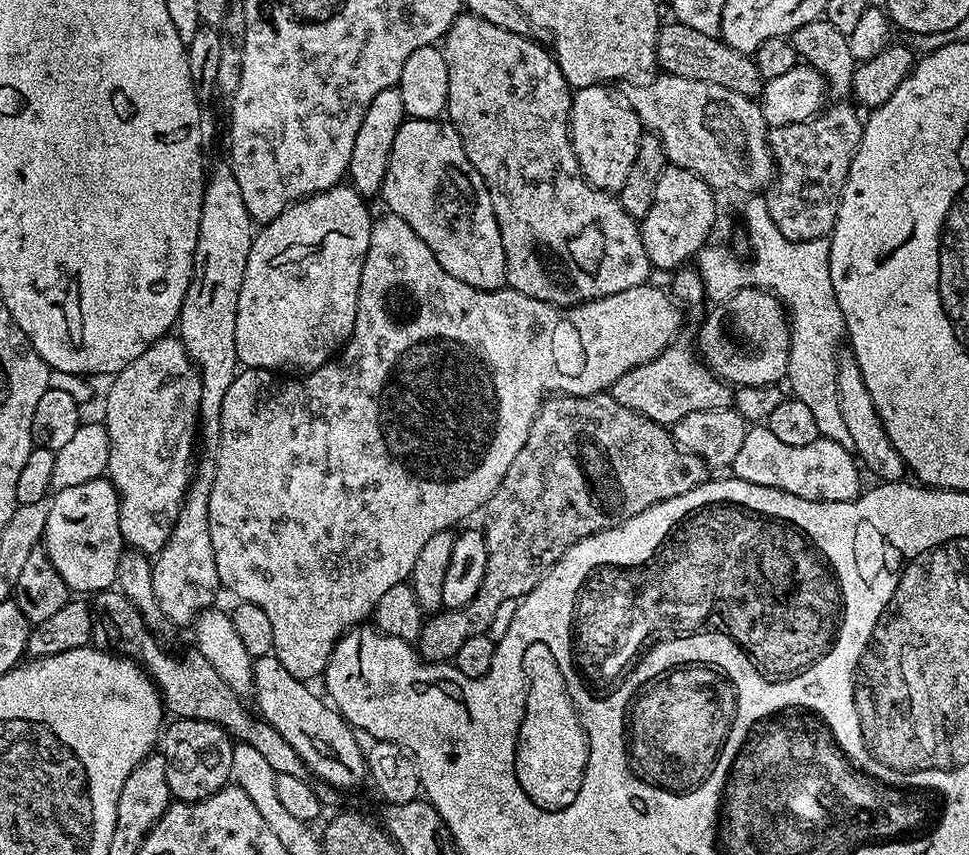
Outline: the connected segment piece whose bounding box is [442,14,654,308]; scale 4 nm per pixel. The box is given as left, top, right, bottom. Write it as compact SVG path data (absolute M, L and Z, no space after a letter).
M471 14L456 17L448 28L442 41L442 51L446 58L446 74L448 75L448 107L447 123L454 125L458 138L462 138L462 146L466 150L466 158L482 174L486 182L486 190L490 190L490 206L494 206L494 218L498 222L498 230L502 234L502 250L506 254L507 287L518 290L530 298L538 298L542 302L557 304L559 308L570 308L573 304L584 304L587 300L597 300L610 294L618 294L622 290L630 290L634 286L649 283L654 269L650 258L646 258L646 248L642 246L640 225L622 210L619 199L611 192L603 192L592 187L578 166L578 158L572 149L572 139L568 133L568 119L572 109L573 89L568 87L566 78L560 69L560 63L547 47L535 44L528 36L519 36L510 30L502 30L502 26L494 26L494 22L486 22Z

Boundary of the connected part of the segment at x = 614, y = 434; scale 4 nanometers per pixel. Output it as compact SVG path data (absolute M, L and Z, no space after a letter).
M611 394L598 396L549 395L541 404L538 414L530 426L530 434L526 434L526 442L522 446L522 450L518 450L518 458L514 458L514 462L510 462L510 470L506 470L506 478L502 478L498 490L494 490L494 494L482 509L482 517L484 516L482 531L486 538L486 574L482 586L478 590L478 594L464 608L441 610L425 619L424 625L420 628L418 641L421 660L425 662L448 662L455 658L462 642L466 642L466 638L474 638L487 633L488 623L494 618L494 610L498 610L498 606L502 606L502 602L519 601L530 590L534 590L534 586L538 586L540 577L554 568L562 558L562 554L566 554L566 550L570 550L570 546L574 546L582 538L618 526L622 522L634 518L634 514L642 514L642 510L650 510L650 506L654 506L658 502L666 502L666 498L678 498L678 494L686 494L690 490L702 486L709 479L710 469L704 460L684 451L676 443L671 431L665 425L654 422L650 418L622 406Z

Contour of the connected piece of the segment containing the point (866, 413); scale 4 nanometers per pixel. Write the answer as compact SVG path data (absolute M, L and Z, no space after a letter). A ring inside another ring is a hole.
M844 354L836 362L838 372L838 410L842 410L842 418L854 442L854 452L859 463L868 468L874 475L880 476L884 482L900 482L905 479L906 465L903 458L894 450L882 422L878 418L878 410L870 398L870 390L862 382L862 374L858 370L858 362L851 354ZM868 467L868 468L867 468Z

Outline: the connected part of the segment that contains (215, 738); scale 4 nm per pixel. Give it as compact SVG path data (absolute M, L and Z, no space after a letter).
M176 718L171 722L159 737L158 752L166 758L166 782L173 797L185 804L210 798L232 780L233 737L221 724L209 720Z

